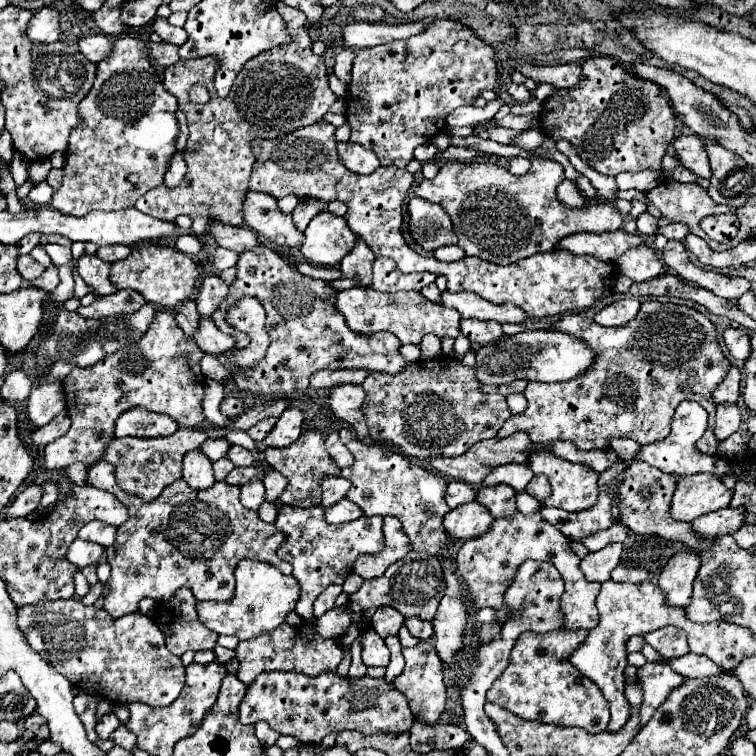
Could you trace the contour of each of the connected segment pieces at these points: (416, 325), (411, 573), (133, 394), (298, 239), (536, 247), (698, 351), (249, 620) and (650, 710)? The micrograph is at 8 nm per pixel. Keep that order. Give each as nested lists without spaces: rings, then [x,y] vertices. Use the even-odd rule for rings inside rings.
[[[356,286],[350,290],[336,292],[334,308],[346,318],[346,324],[356,334],[376,334],[380,330],[392,332],[398,336],[400,344],[420,344],[426,334],[436,334],[438,338],[450,336],[456,338],[460,334],[460,312],[454,308],[446,308],[426,300],[420,292],[394,292],[380,294],[374,288]]]
[[[408,552],[404,556],[404,560],[398,560],[396,564],[392,564],[392,568],[388,568],[388,572],[384,572],[384,576],[380,576],[376,580],[364,580],[362,588],[358,592],[350,594],[350,608],[354,614],[352,614],[352,626],[348,628],[348,632],[344,636],[344,644],[338,644],[344,650],[344,658],[338,664],[338,674],[348,676],[348,666],[350,666],[348,646],[366,628],[366,622],[370,622],[370,616],[378,606],[388,604],[406,618],[416,616],[420,620],[432,620],[442,594],[444,594],[444,578],[440,572],[440,562],[436,556],[432,556],[428,552]]]
[[[160,310],[158,318],[138,342],[108,356],[108,360],[100,360],[100,364],[92,364],[92,368],[72,368],[64,378],[66,410],[72,426],[62,438],[46,446],[44,470],[64,470],[76,462],[88,466],[100,460],[106,446],[114,440],[118,416],[136,406],[168,414],[184,428],[202,426],[206,416],[202,412],[201,359],[202,350],[196,346],[194,338],[180,332],[174,314]]]
[[[250,192],[244,202],[244,218],[244,224],[248,228],[274,244],[300,248],[304,242],[304,234],[294,226],[288,214],[282,214],[278,210],[276,200],[268,194]]]
[[[532,158],[532,166],[524,176],[512,176],[496,164],[448,162],[436,178],[422,180],[414,194],[440,204],[452,218],[458,246],[466,256],[478,256],[486,262],[508,266],[528,256],[550,252],[558,242],[576,232],[616,232],[624,224],[624,216],[608,202],[596,202],[588,208],[568,208],[556,198],[556,188],[564,180],[564,170],[558,162]]]
[[[644,300],[638,314],[622,328],[600,328],[600,324],[580,314],[564,314],[558,322],[552,324],[552,330],[576,336],[588,348],[592,348],[592,352],[596,354],[594,364],[584,374],[566,382],[552,382],[552,384],[528,382],[524,392],[528,408],[520,414],[512,414],[498,430],[496,438],[510,436],[518,430],[526,430],[534,444],[544,444],[550,440],[572,442],[574,434],[574,442],[578,446],[586,446],[586,450],[608,450],[610,440],[614,438],[630,438],[636,440],[640,446],[646,446],[664,440],[668,436],[672,414],[682,400],[694,400],[700,406],[704,406],[704,410],[708,412],[708,428],[702,434],[702,438],[696,442],[696,448],[704,454],[718,452],[720,442],[714,436],[716,404],[712,400],[712,390],[724,380],[730,362],[724,356],[716,338],[716,328],[706,314],[672,302]]]
[[[248,558],[240,560],[234,570],[234,578],[236,578],[236,590],[232,600],[196,604],[198,620],[216,634],[232,634],[238,640],[250,640],[262,634],[270,634],[284,622],[284,616],[294,610],[296,600],[300,596],[300,586],[294,576],[286,576],[278,568],[264,562]]]
[[[644,664],[638,670],[638,684],[642,686],[644,692],[644,702],[640,706],[638,718],[640,718],[640,726],[646,726],[650,716],[654,714],[654,710],[666,700],[666,696],[672,692],[672,688],[680,686],[686,678],[676,674],[668,664]]]

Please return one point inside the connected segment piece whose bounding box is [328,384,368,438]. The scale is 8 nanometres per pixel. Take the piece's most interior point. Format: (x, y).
(345, 401)

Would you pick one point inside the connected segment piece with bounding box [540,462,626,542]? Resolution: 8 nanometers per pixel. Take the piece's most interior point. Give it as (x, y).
(576, 525)

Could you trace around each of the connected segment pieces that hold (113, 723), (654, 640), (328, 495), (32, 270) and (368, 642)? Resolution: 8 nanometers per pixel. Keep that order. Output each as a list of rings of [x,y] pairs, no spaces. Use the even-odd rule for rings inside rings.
[[[114,712],[104,714],[104,716],[98,720],[98,724],[96,724],[96,734],[98,734],[98,738],[106,740],[106,738],[110,738],[110,734],[112,734],[118,726],[120,726],[120,720],[116,718]]]
[[[658,628],[652,630],[644,636],[644,640],[654,646],[662,658],[676,658],[676,656],[684,656],[688,654],[688,644],[684,638],[684,632],[680,632],[680,628]]]
[[[342,476],[328,478],[324,492],[322,492],[322,506],[330,506],[330,504],[340,502],[346,496],[348,488],[350,488],[350,484],[348,484],[346,478],[342,478]]]
[[[20,256],[18,258],[18,272],[20,272],[20,276],[24,278],[24,280],[28,280],[28,282],[32,282],[32,280],[36,280],[36,278],[40,278],[42,274],[44,274],[44,266],[40,266],[34,258],[30,258],[30,256]]]
[[[368,628],[362,636],[362,662],[366,666],[388,666],[390,652],[384,644],[384,640]]]

